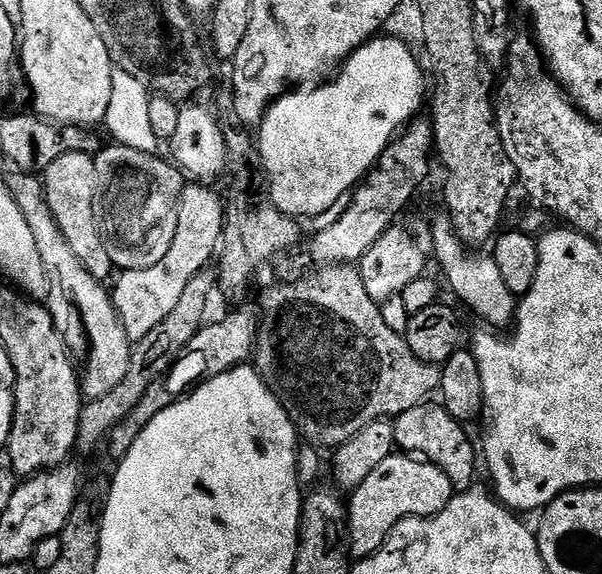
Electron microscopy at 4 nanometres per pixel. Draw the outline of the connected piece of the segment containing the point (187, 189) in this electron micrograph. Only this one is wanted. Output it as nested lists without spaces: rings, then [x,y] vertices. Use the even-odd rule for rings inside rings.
[[[206,184],[183,185],[182,199],[178,205],[176,237],[172,239],[172,248],[168,248],[160,264],[152,264],[152,268],[124,270],[117,275],[118,283],[112,286],[114,307],[131,343],[142,342],[144,336],[148,336],[148,332],[152,332],[152,328],[156,328],[156,324],[160,324],[164,316],[168,316],[168,312],[176,308],[192,276],[207,269],[212,259],[219,253],[226,225],[226,207],[223,195],[221,198],[216,191],[209,190],[210,188]]]

